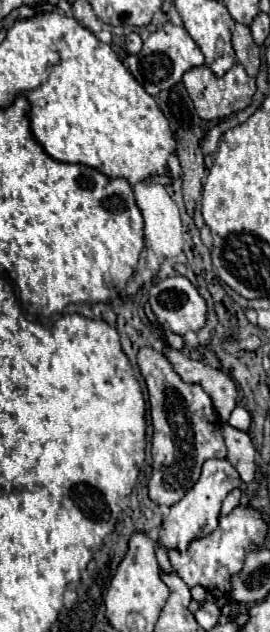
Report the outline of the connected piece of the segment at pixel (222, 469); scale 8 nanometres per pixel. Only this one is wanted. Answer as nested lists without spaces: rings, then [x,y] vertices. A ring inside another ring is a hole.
[[[216,458],[206,460],[198,482],[192,486],[192,490],[188,490],[188,494],[176,506],[170,508],[170,514],[160,524],[158,542],[164,544],[166,548],[176,548],[184,552],[192,540],[208,536],[218,526],[222,500],[228,496],[230,490],[238,488],[240,484],[242,484],[242,478],[240,474],[236,474],[236,468],[228,460],[216,460]]]

